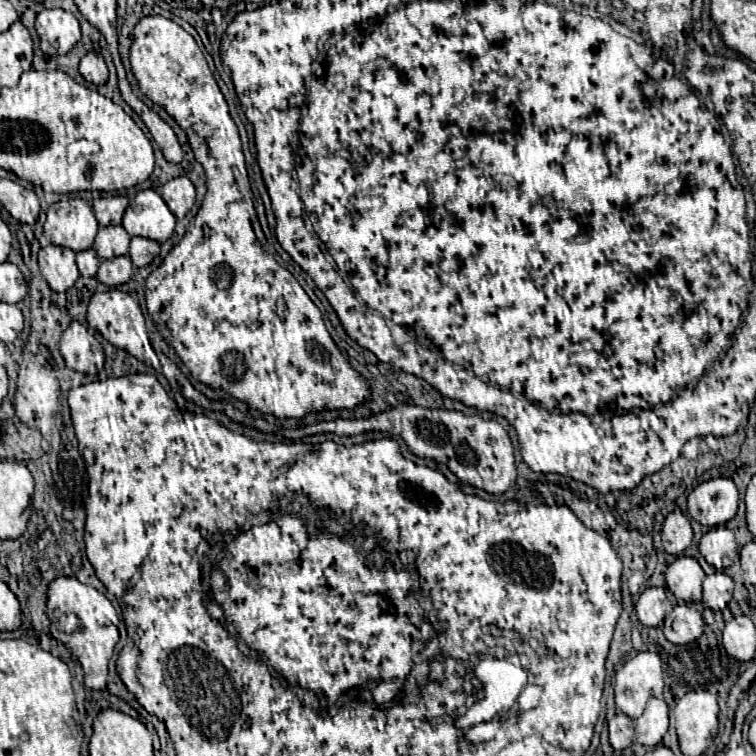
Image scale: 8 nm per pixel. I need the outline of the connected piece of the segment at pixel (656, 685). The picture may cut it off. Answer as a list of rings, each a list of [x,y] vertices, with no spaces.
[[[639,652],[623,664],[615,676],[615,704],[631,718],[639,718],[647,700],[663,694],[661,658],[653,652]]]

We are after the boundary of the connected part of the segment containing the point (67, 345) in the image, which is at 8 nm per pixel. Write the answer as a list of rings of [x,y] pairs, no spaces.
[[[73,320],[61,334],[61,356],[71,370],[85,374],[99,374],[105,362],[103,346],[77,320]]]

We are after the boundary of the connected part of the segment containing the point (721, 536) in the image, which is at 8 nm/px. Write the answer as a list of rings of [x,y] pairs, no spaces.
[[[715,526],[707,534],[703,534],[699,542],[699,550],[707,564],[715,566],[717,570],[723,570],[735,562],[739,556],[739,548],[735,542],[735,536],[725,526]]]

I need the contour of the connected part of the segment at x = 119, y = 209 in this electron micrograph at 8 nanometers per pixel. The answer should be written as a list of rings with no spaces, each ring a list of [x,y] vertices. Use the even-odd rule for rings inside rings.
[[[101,196],[93,202],[93,212],[99,220],[99,224],[109,226],[109,224],[121,224],[123,212],[129,206],[127,196]]]

